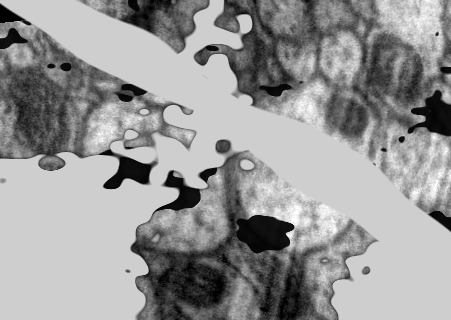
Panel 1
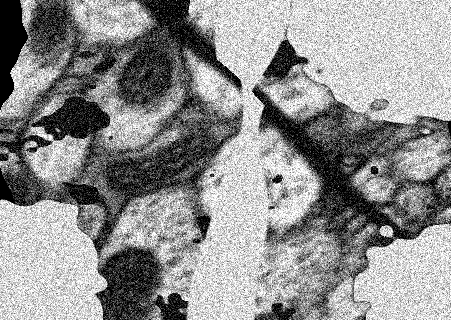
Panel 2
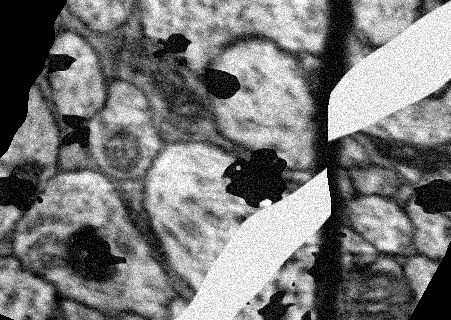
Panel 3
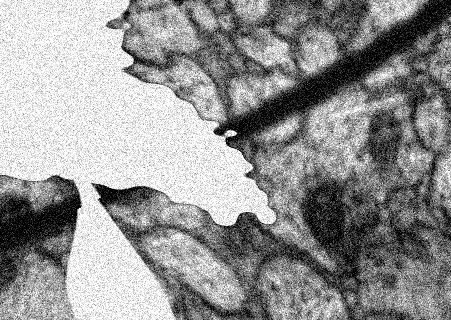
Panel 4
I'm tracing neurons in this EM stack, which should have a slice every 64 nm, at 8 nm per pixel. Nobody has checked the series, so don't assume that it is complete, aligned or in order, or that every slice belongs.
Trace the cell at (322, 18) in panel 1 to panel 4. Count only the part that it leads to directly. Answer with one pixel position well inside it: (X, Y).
(288, 14)

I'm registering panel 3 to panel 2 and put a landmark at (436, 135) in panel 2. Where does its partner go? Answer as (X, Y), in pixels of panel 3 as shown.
(380, 243)

